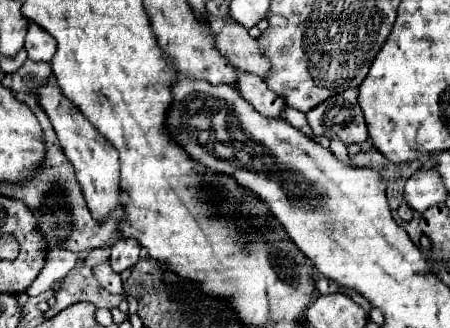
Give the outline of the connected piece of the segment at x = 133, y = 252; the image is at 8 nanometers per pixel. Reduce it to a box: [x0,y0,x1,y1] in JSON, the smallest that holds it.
[111,238,139,274]

